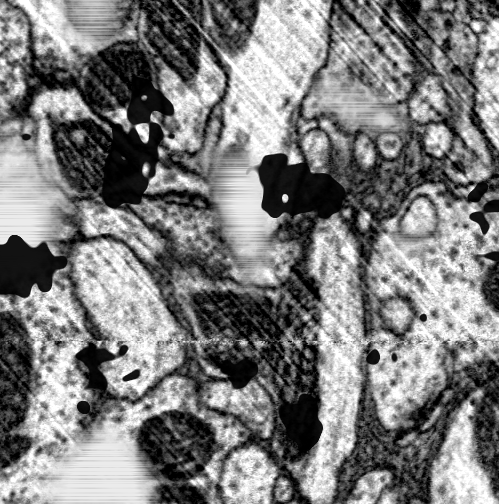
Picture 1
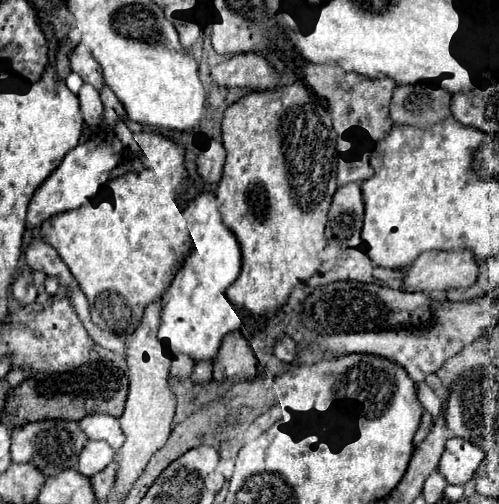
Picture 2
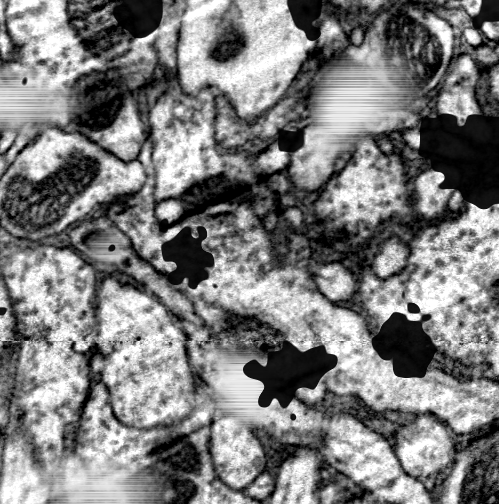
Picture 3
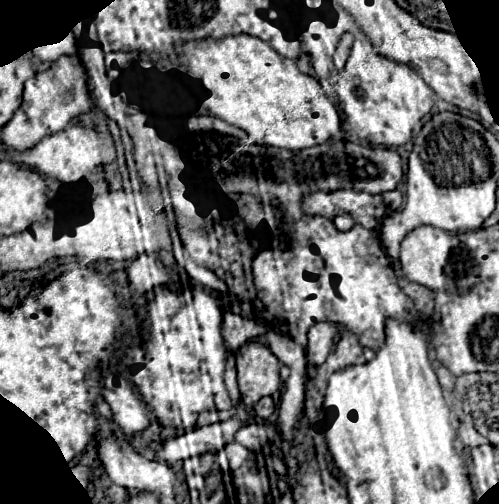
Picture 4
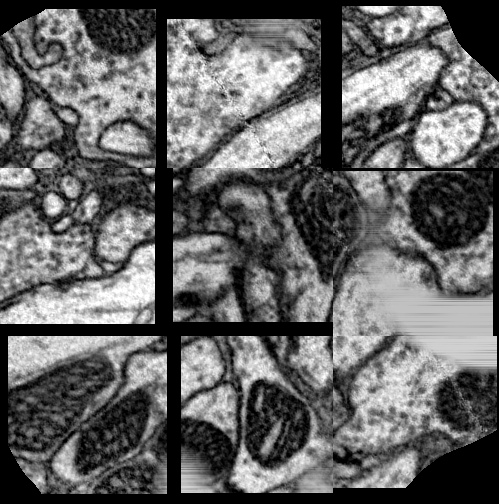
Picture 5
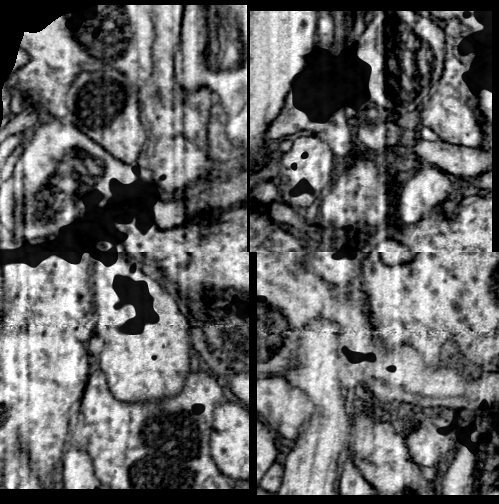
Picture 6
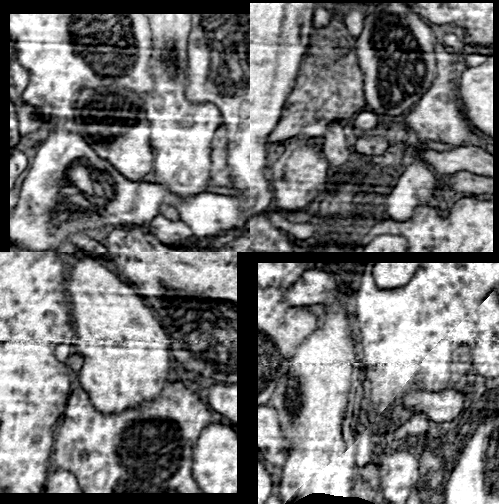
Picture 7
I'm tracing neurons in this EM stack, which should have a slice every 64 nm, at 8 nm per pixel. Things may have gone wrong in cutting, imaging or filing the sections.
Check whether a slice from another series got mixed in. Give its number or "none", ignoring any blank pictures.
2

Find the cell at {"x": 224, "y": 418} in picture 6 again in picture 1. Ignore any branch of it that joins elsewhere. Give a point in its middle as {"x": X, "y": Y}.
{"x": 249, "y": 474}

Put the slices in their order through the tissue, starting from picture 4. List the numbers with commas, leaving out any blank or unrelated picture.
4, 3, 6, 7, 5, 1

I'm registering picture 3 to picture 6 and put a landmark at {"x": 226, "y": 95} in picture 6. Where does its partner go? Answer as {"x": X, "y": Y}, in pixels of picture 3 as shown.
{"x": 229, "y": 90}

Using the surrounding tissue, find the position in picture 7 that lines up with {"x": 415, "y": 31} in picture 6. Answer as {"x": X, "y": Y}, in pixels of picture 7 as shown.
{"x": 407, "y": 35}

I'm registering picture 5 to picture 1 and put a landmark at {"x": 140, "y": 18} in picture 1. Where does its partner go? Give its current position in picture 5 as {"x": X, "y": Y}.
{"x": 124, "y": 462}

